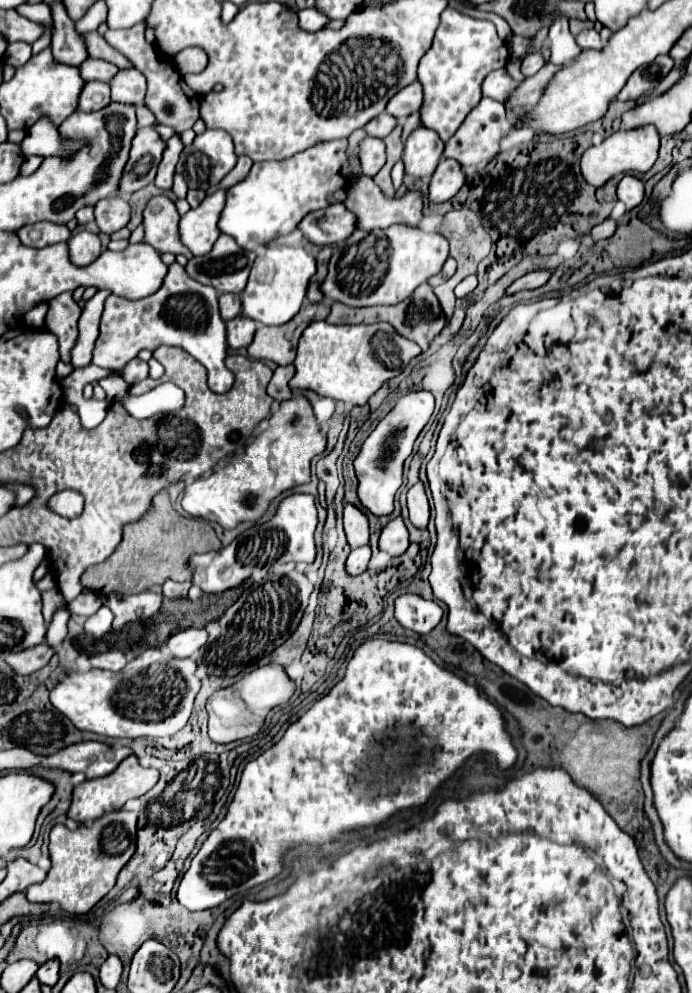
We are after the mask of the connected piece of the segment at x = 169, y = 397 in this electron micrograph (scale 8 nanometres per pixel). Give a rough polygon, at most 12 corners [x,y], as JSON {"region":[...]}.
{"region":[[127,383],[117,397],[137,417],[165,416],[183,407],[185,394],[173,383],[133,397]]}

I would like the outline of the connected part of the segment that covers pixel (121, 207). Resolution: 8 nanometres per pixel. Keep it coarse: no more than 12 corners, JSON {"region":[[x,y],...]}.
{"region":[[119,195],[95,205],[95,223],[111,235],[129,223],[127,199]]}

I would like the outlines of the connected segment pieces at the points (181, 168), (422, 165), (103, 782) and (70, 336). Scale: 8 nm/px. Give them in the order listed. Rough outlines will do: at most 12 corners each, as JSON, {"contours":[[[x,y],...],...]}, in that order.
{"contours":[[[207,129],[181,151],[189,189],[211,189],[235,167],[233,139]],[[433,129],[405,141],[405,173],[431,177],[443,155]],[[135,755],[73,789],[67,817],[83,823],[121,809],[159,781]],[[73,293],[49,303],[45,325],[59,339],[61,359],[77,339],[81,307]]]}

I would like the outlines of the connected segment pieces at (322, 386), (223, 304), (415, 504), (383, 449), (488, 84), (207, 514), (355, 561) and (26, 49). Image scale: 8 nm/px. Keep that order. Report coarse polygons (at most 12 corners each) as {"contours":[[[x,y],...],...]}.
{"contours":[[[313,321],[291,389],[365,405],[419,345],[389,323]],[[237,293],[219,295],[223,321],[241,313]],[[421,481],[407,491],[411,523],[425,529],[429,503]],[[411,391],[377,423],[357,459],[357,497],[383,517],[403,461],[435,407]],[[505,69],[483,79],[483,95],[505,103],[517,81]],[[303,395],[225,467],[185,487],[189,515],[257,521],[325,451]],[[367,545],[353,549],[347,573],[361,575],[371,559]],[[10,43],[4,62],[21,67],[31,57],[31,45]]]}

